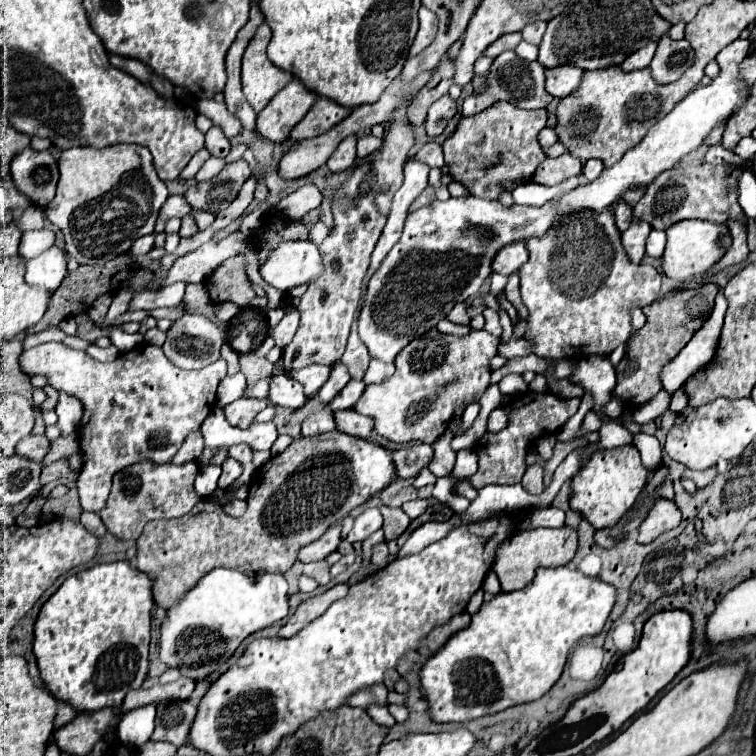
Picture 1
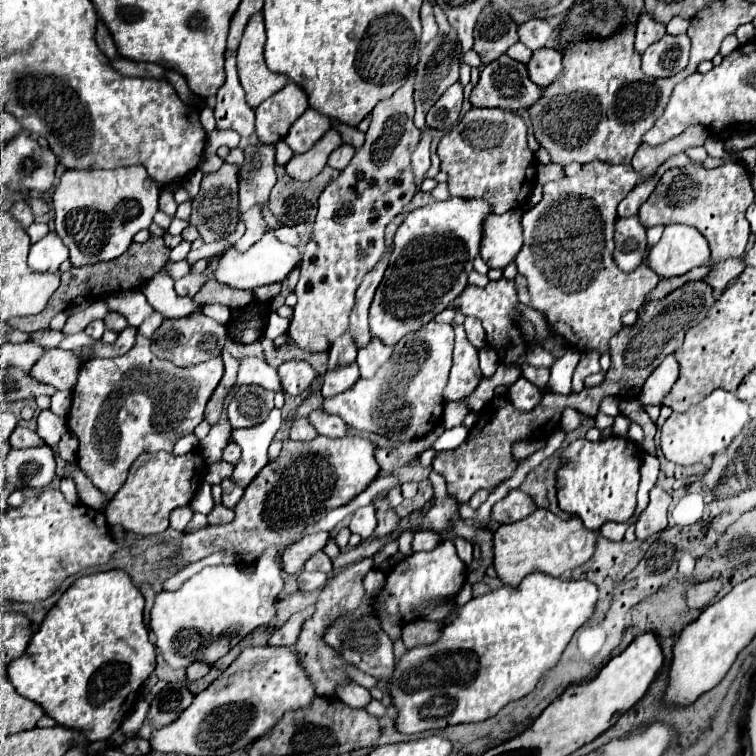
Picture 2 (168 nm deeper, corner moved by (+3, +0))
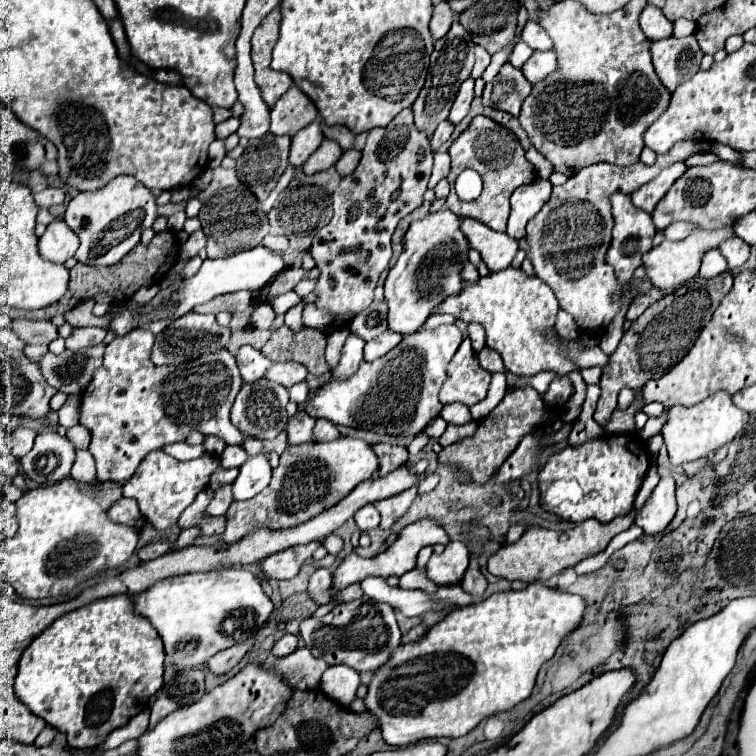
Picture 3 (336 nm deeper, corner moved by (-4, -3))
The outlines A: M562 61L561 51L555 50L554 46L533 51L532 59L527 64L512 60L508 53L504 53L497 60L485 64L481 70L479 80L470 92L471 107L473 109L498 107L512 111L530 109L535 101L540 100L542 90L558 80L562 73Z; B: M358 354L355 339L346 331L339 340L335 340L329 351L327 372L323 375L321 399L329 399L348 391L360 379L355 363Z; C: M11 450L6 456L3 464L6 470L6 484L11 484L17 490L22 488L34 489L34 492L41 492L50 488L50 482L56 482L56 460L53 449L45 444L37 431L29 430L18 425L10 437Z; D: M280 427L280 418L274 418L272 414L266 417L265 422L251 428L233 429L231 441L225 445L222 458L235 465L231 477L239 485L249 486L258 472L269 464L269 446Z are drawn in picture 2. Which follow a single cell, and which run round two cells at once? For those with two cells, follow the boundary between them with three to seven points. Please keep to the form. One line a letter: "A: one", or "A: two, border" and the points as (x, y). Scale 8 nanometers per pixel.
A: two, border (527, 64), (529, 77), (543, 88)
B: two, border (354, 363), (340, 365), (327, 371)
C: two, border (44, 444), (27, 447), (11, 449)
D: two, border (231, 441), (240, 449), (239, 462), (235, 465)

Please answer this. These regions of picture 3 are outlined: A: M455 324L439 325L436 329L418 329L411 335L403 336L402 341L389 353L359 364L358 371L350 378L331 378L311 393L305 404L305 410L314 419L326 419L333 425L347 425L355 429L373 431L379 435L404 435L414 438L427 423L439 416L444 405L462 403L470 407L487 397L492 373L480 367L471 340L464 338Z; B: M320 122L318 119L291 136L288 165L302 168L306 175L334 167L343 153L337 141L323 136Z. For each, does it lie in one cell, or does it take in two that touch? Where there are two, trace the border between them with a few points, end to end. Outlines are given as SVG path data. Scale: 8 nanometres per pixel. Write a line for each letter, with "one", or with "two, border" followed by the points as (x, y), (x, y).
A: two, border (464, 338), (446, 367), (446, 377), (438, 391), (438, 399), (443, 405)
B: two, border (325, 138), (312, 153), (302, 167)

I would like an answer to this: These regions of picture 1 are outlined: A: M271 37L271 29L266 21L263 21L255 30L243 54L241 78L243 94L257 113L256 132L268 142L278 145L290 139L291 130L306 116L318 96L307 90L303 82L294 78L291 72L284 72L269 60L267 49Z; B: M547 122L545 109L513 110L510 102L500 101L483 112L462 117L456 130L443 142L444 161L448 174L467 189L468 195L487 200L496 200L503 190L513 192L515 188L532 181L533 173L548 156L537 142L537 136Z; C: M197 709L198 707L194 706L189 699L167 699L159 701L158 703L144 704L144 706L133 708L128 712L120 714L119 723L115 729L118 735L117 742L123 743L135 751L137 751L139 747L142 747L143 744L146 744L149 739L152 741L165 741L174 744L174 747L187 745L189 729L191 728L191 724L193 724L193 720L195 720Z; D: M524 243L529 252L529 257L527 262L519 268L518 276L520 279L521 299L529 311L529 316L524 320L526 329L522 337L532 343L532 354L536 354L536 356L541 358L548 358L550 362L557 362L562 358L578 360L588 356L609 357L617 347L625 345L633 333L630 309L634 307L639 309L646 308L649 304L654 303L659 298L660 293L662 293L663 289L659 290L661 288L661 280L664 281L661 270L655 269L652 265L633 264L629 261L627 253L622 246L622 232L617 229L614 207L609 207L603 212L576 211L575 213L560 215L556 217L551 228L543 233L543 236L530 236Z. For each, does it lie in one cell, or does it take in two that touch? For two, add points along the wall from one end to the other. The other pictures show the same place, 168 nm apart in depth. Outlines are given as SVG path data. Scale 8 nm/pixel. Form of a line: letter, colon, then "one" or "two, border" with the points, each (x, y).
A: two, border (293, 79), (275, 95), (257, 113)
B: one
C: two, border (156, 703), (155, 725), (150, 735), (151, 738)
D: one

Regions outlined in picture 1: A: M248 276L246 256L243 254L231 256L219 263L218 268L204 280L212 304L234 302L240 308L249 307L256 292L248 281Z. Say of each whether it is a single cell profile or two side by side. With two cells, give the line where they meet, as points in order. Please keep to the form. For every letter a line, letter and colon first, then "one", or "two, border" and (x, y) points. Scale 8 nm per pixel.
A: one

